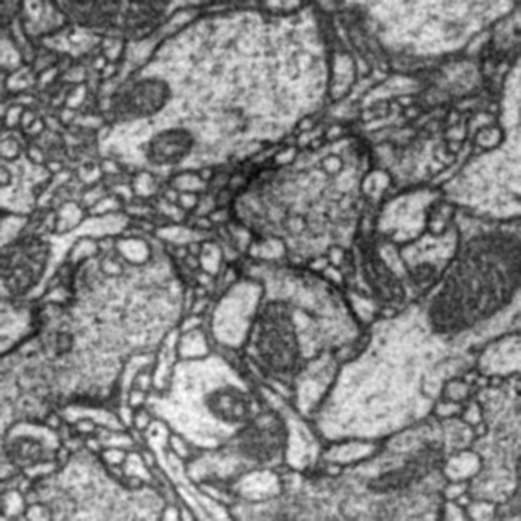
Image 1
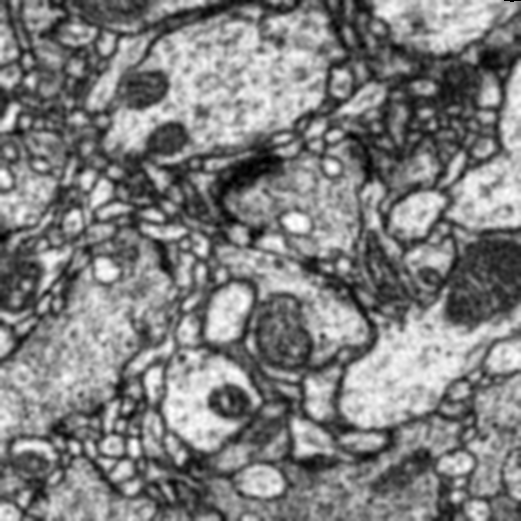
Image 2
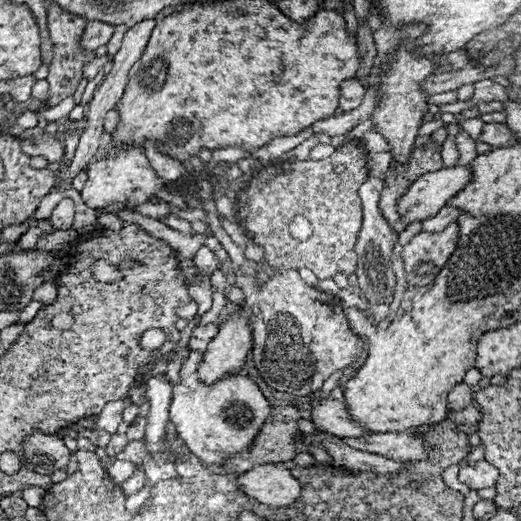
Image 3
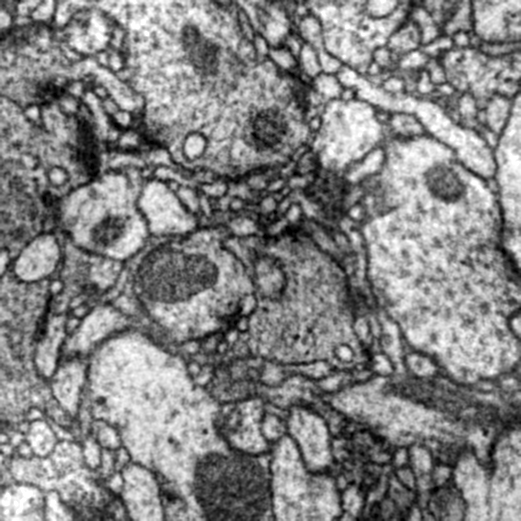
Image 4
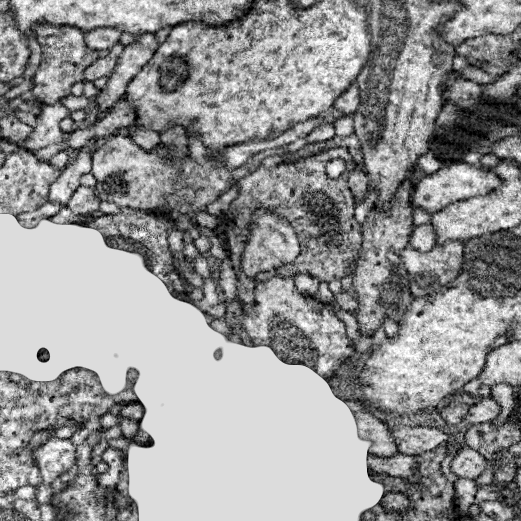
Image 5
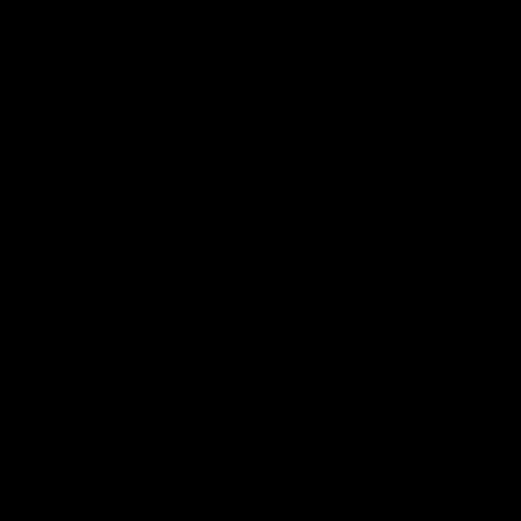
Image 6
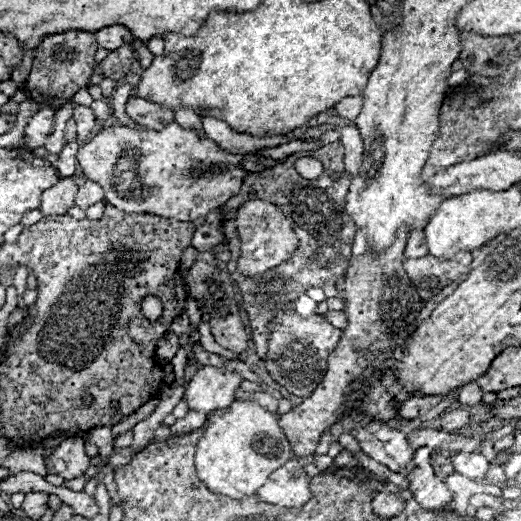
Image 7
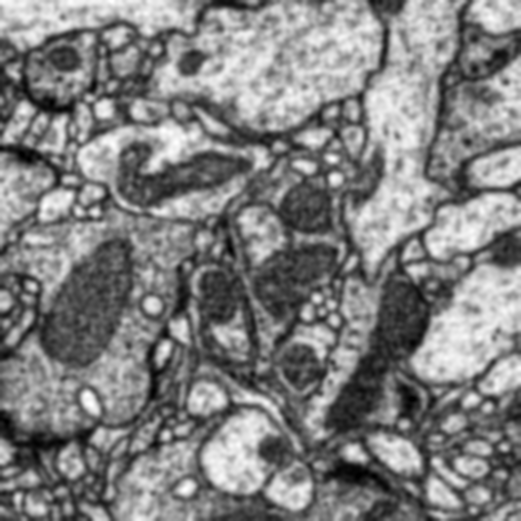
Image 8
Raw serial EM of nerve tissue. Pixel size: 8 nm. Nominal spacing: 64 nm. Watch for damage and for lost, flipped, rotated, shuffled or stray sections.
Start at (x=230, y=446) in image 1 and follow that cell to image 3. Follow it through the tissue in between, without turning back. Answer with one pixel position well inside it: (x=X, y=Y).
(x=277, y=444)

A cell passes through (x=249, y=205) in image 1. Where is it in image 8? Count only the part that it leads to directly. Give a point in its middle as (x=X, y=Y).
(x=314, y=212)

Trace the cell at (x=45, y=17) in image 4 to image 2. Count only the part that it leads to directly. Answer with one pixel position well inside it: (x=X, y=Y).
(x=24, y=499)

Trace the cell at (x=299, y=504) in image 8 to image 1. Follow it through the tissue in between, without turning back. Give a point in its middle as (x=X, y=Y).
(x=259, y=485)

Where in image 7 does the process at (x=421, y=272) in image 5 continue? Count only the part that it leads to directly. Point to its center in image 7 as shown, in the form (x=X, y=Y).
(x=429, y=275)

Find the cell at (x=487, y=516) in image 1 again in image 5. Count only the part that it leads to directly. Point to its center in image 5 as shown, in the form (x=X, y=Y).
(x=501, y=513)

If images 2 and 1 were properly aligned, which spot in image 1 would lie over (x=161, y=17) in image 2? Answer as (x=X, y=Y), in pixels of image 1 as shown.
(x=166, y=18)

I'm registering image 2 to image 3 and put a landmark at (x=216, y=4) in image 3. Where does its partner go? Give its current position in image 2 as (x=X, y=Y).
(x=224, y=14)

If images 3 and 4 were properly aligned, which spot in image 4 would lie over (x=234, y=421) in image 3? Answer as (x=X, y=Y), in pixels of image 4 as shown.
(x=108, y=224)

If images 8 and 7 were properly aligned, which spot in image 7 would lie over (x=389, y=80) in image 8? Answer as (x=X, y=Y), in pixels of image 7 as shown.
(x=389, y=80)

